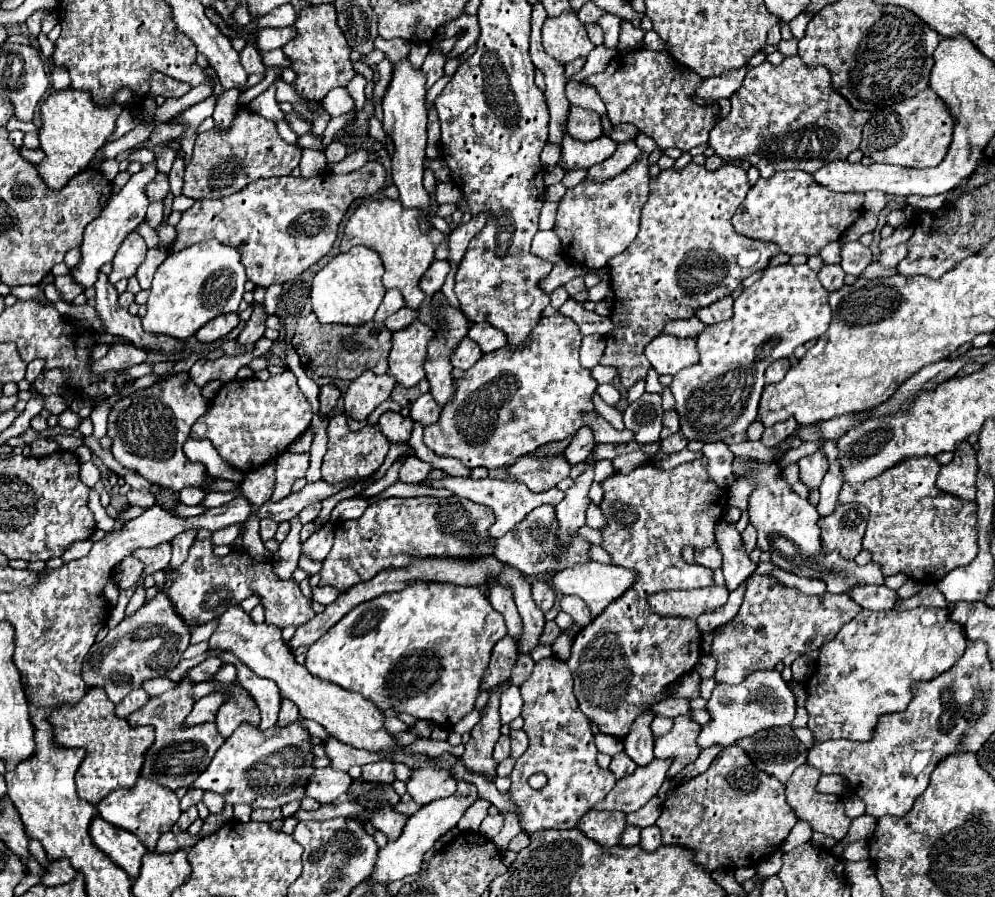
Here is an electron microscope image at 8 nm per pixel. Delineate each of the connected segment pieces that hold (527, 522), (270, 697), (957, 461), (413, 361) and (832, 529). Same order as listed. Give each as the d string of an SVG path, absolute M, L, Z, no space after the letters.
M547 504L539 506L533 512L529 512L527 518L523 522L519 522L511 532L507 532L501 538L493 538L493 554L497 556L497 560L505 560L507 564L519 568L527 576L531 576L531 574L539 576L543 572L549 572L549 568L555 568L555 564L559 564L559 560L563 560L563 564L559 564L559 570L569 568L571 564L589 560L589 556L587 556L589 542L579 538L577 532L575 532L575 540L573 540L571 548L567 548L567 552L555 550L555 528L557 528L555 508L547 506Z
M221 652L217 658L219 658L219 660L225 660L225 664L231 662L231 664L237 666L237 670L239 670L237 680L243 684L243 688L247 688L247 690L251 692L251 696L253 696L255 702L259 704L263 730L271 728L271 726L277 722L279 704L281 704L281 694L279 694L277 684L271 682L271 680L257 678L249 668L241 666L241 662L237 660L237 656L231 656L231 652Z
M969 442L959 444L959 448L953 452L955 458L951 464L941 466L941 472L937 476L937 488L957 496L959 500L977 500L977 452Z
M419 320L395 332L393 348L389 354L389 374L399 386L411 388L425 378L427 346L433 338L435 332Z
M839 504L833 514L819 520L821 546L825 552L837 550L845 560L855 560L863 550L863 534L867 526L867 508L861 504Z

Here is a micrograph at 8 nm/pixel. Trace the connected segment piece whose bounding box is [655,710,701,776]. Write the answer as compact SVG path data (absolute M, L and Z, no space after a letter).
M689 710L687 714L679 714L677 718L673 718L673 728L669 734L655 738L655 756L673 760L669 776L681 772L689 762L693 762L701 754L701 748L697 744L699 732L701 724L693 722Z

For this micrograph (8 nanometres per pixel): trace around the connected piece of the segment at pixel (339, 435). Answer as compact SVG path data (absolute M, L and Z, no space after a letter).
M345 414L333 416L329 420L327 434L329 434L329 448L323 458L321 476L329 484L341 484L341 482L361 480L361 478L371 476L383 464L387 450L389 450L389 440L379 432L377 426L365 426L361 430L351 430Z

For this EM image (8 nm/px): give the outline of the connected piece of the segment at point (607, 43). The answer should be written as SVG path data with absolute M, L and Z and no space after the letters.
M605 14L599 20L599 26L603 28L603 46L609 50L619 48L619 16Z

